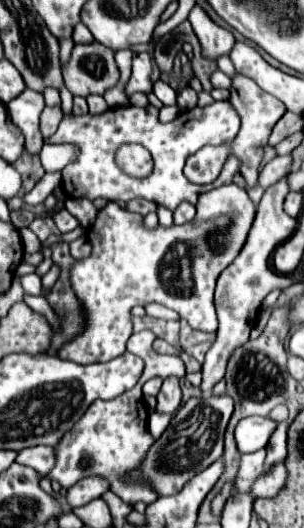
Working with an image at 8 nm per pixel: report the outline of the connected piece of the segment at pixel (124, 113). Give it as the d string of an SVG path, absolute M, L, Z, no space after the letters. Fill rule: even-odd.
M215 101L209 107L195 107L191 111L183 111L177 115L177 119L169 123L159 121L159 109L156 107L113 107L107 109L101 115L81 115L63 119L57 133L49 137L51 143L69 143L79 149L77 159L69 163L63 169L63 183L61 187L69 197L87 197L91 201L95 199L107 199L107 201L131 201L131 199L147 199L157 205L163 205L167 209L175 209L179 203L187 201L191 205L197 203L197 197L205 191L217 189L221 185L233 183L233 177L239 173L239 159L231 155L221 175L215 183L209 185L195 185L187 181L183 175L183 165L189 155L193 155L203 145L225 145L231 139L237 137L239 131L239 115L235 113L233 105L229 101ZM121 143L141 143L153 157L153 171L143 177L127 177L117 165L115 165L115 151Z

